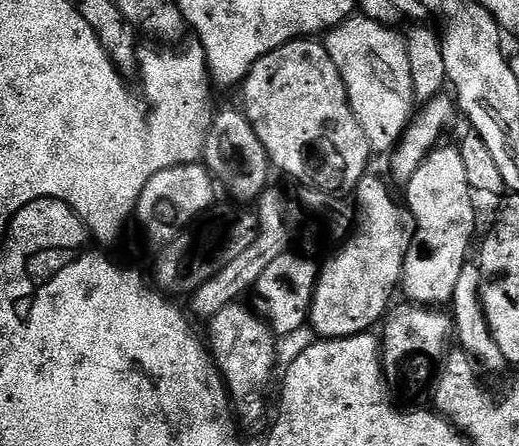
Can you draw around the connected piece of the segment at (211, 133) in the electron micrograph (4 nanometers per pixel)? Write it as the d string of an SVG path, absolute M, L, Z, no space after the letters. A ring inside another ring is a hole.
M223 111L214 116L207 130L207 140L203 146L202 166L206 167L212 179L223 187L239 203L254 204L264 191L268 190L267 178L273 175L271 159L265 145L257 137L253 125L246 114L239 111Z

